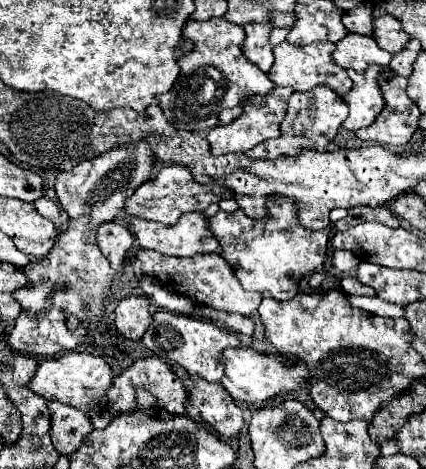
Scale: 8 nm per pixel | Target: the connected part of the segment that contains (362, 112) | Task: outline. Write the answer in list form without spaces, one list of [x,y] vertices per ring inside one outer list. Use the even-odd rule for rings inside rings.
[[[371,65],[363,75],[353,69],[347,69],[349,79],[353,81],[353,87],[345,93],[345,103],[349,105],[349,117],[343,121],[341,127],[349,129],[349,131],[365,129],[381,113],[385,101],[379,95],[377,69],[385,77],[393,77],[391,69],[383,69],[383,67],[375,67],[375,65]]]

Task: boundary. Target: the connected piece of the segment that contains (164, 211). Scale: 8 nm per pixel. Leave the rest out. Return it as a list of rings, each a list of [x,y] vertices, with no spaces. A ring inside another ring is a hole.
[[[181,165],[163,167],[159,175],[147,179],[125,203],[125,215],[127,217],[141,217],[149,221],[159,221],[165,225],[175,225],[183,213],[189,211],[205,211],[211,203],[219,203],[223,199],[225,187],[219,185],[197,185],[191,179],[189,169],[181,169]]]

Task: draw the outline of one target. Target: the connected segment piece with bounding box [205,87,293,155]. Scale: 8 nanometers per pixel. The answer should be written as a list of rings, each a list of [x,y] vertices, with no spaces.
[[[275,87],[271,93],[261,95],[261,97],[253,97],[249,105],[245,105],[245,113],[241,117],[237,117],[235,121],[231,121],[229,125],[219,125],[217,129],[211,129],[207,133],[207,141],[211,143],[213,155],[227,155],[227,153],[245,153],[251,147],[267,141],[267,139],[275,139],[279,135],[279,123],[285,117],[287,111],[287,99],[293,93],[293,89],[289,87]]]

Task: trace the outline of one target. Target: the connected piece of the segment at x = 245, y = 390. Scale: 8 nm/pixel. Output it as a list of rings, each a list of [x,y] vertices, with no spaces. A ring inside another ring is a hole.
[[[229,347],[223,351],[223,365],[225,375],[221,379],[221,385],[227,389],[227,393],[241,403],[263,403],[269,397],[281,393],[281,391],[293,391],[301,385],[307,385],[309,373],[303,365],[285,367],[283,359],[279,355],[263,355],[253,351],[251,347]]]

